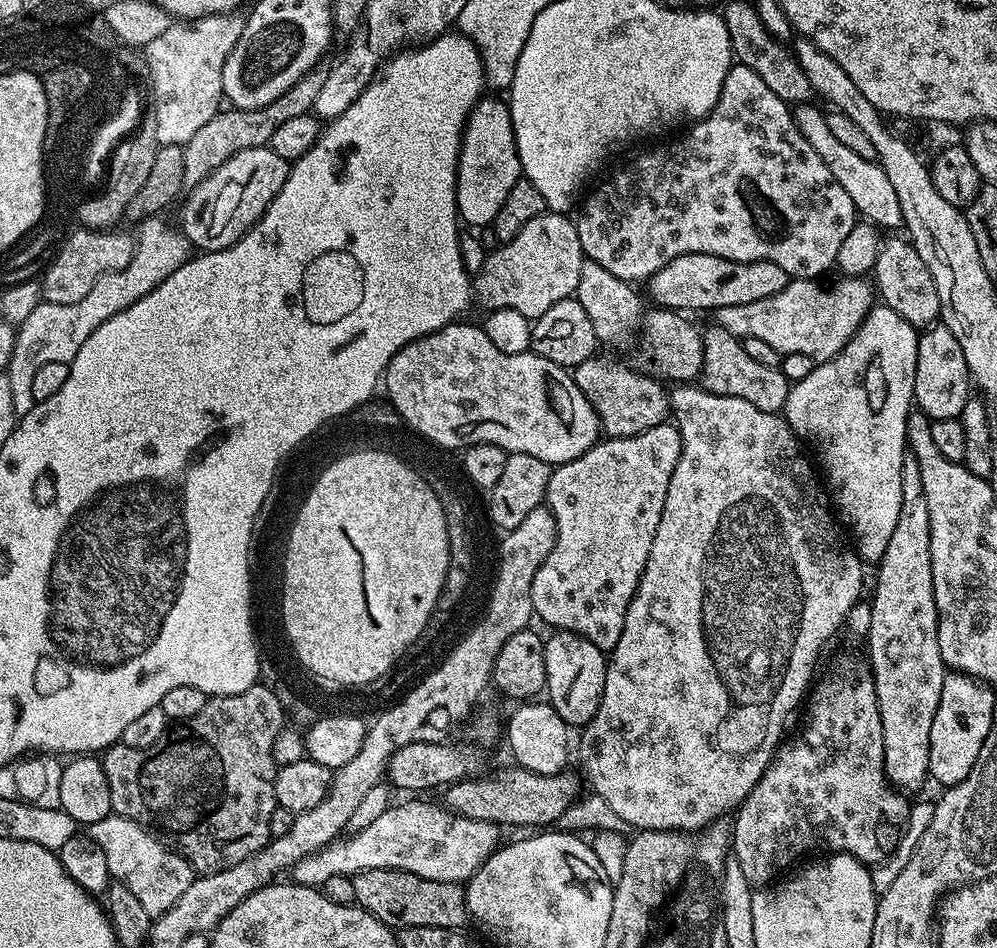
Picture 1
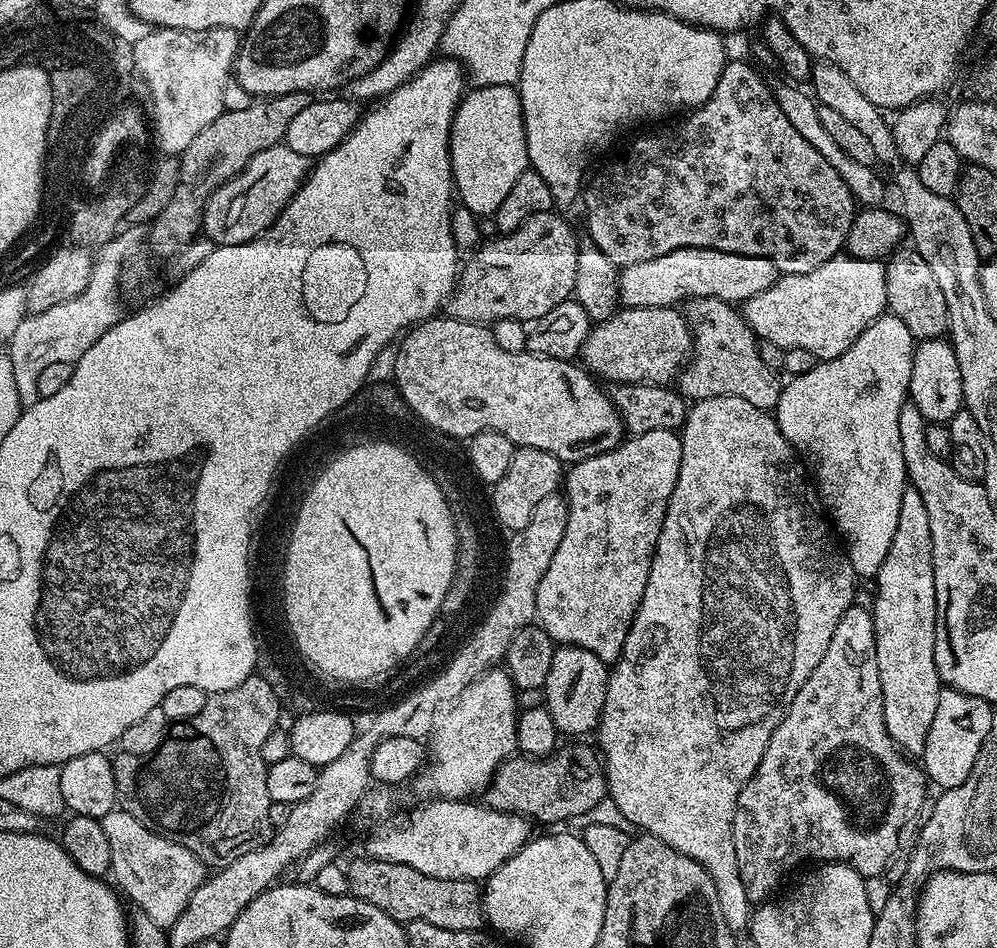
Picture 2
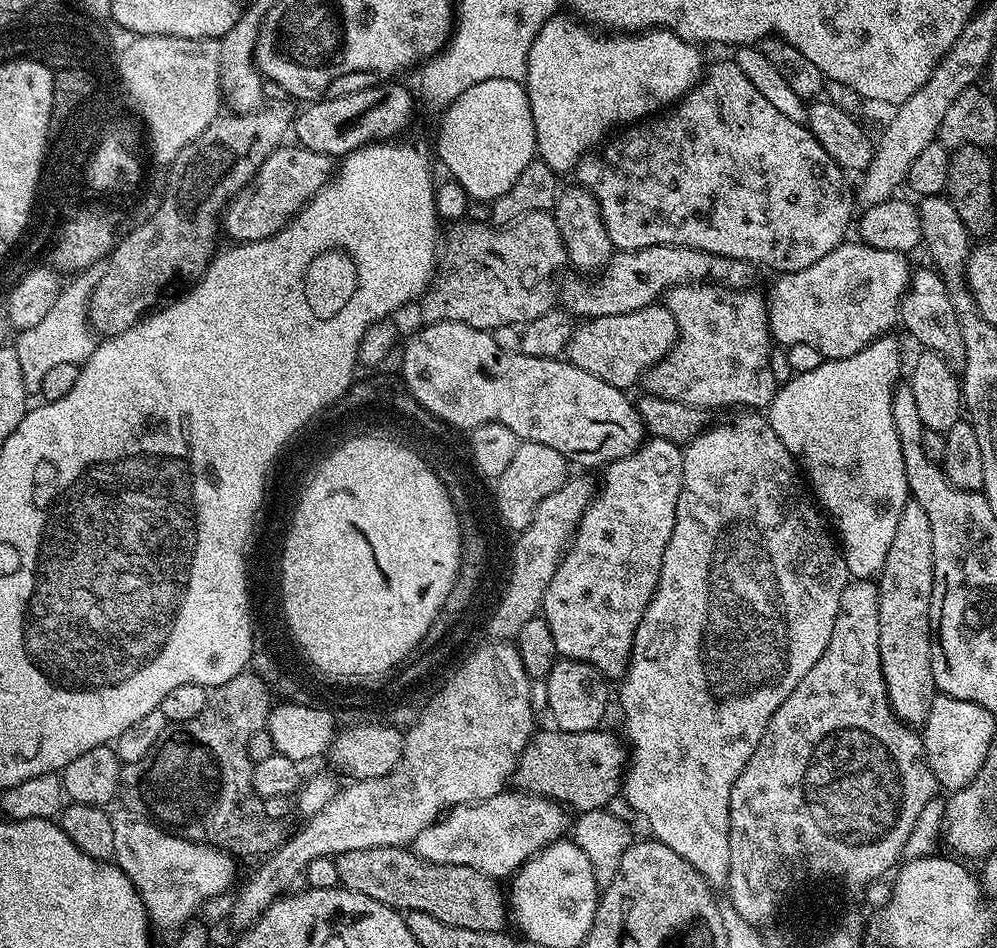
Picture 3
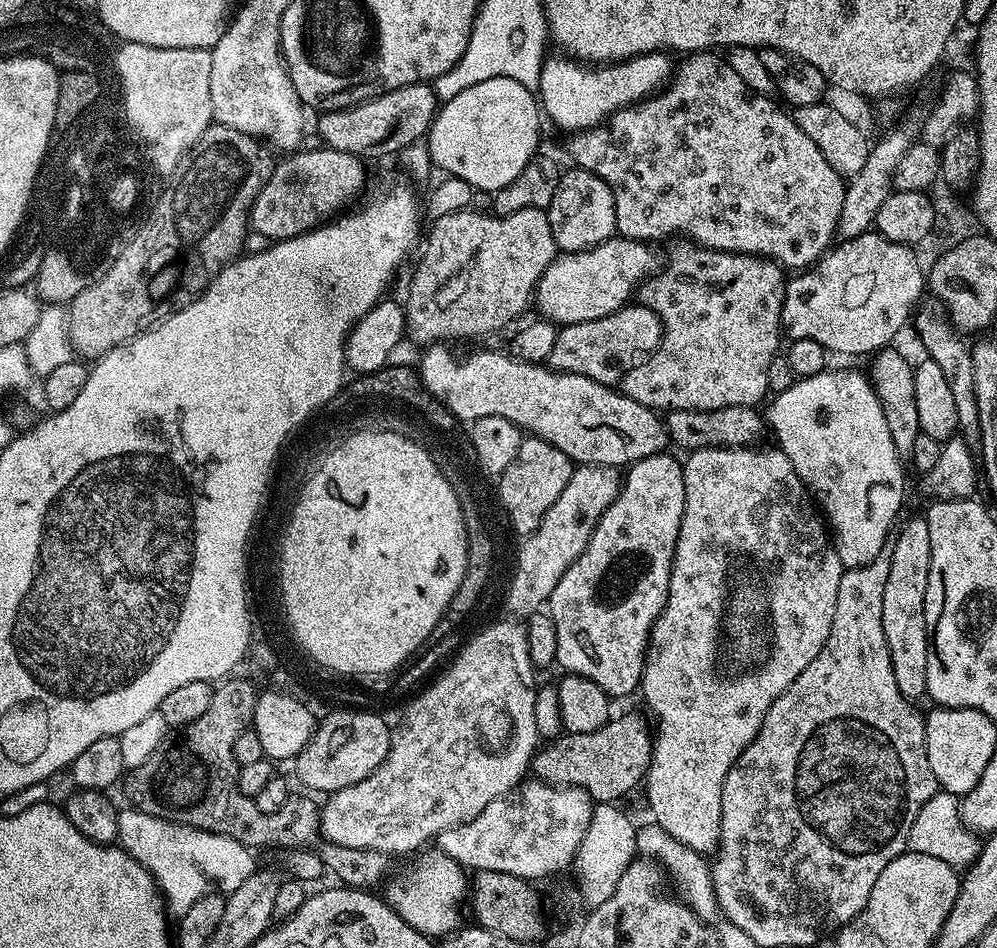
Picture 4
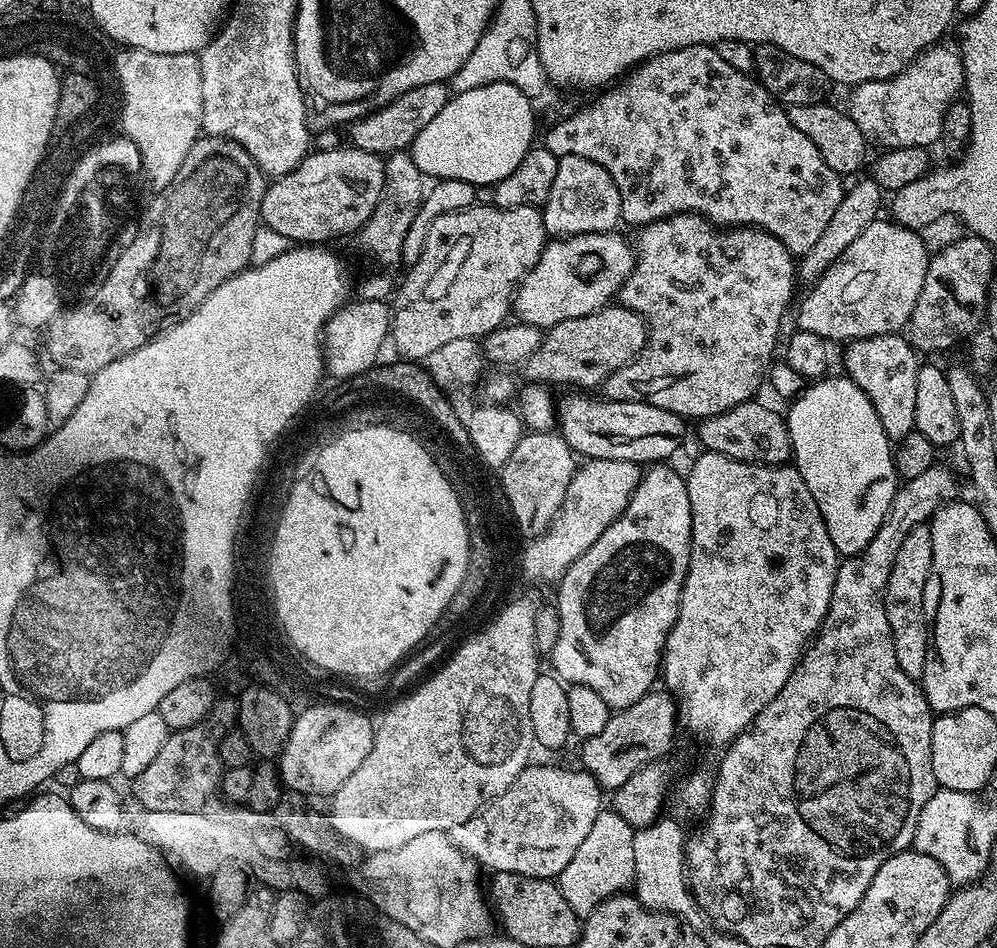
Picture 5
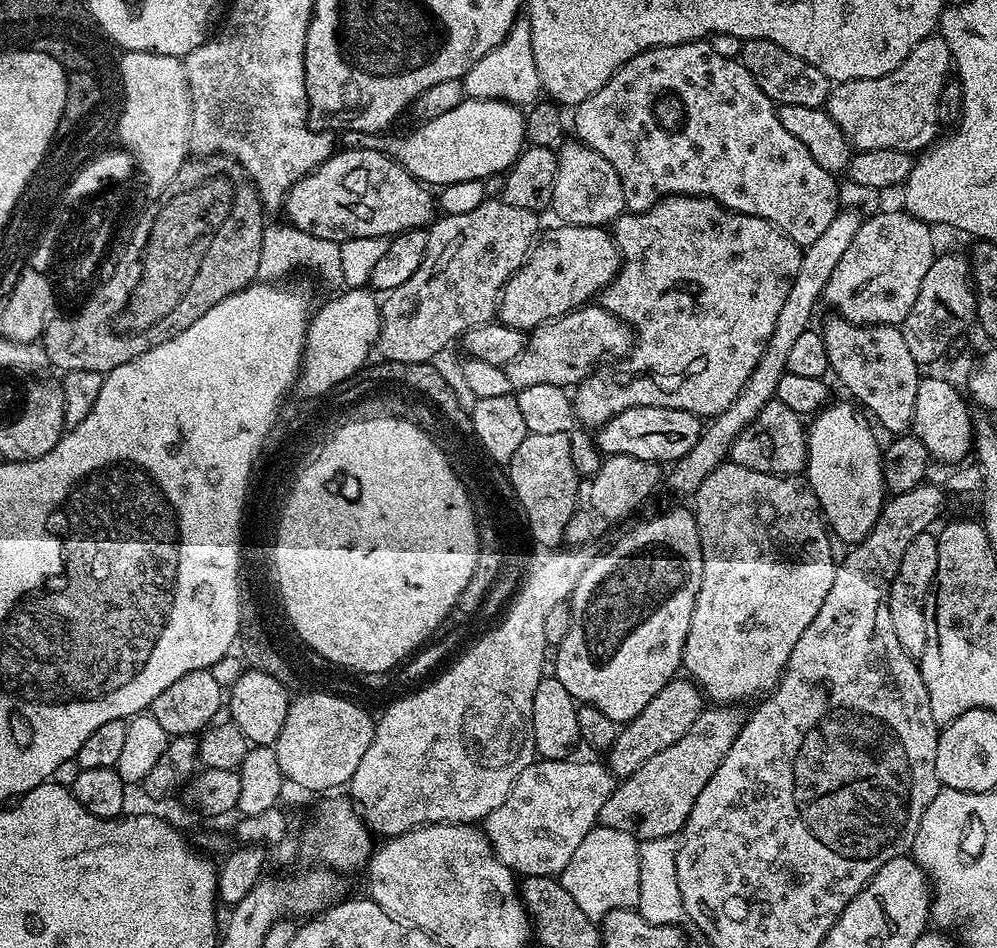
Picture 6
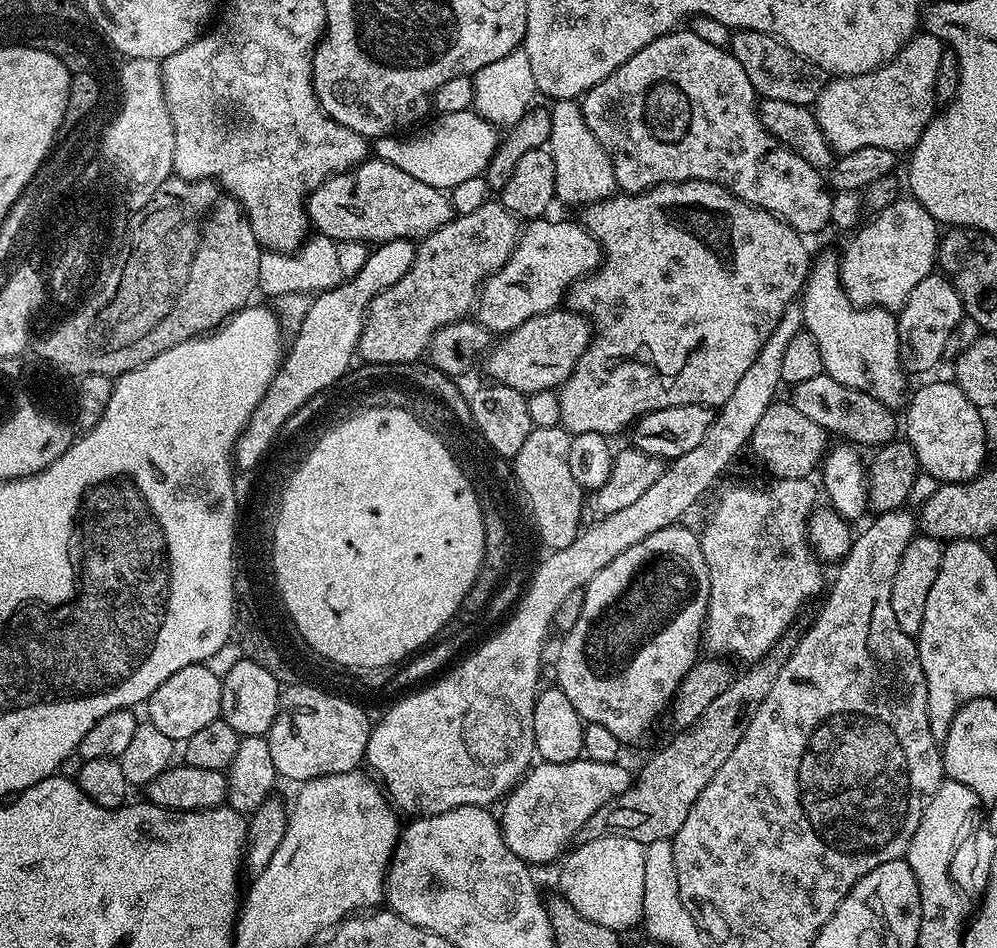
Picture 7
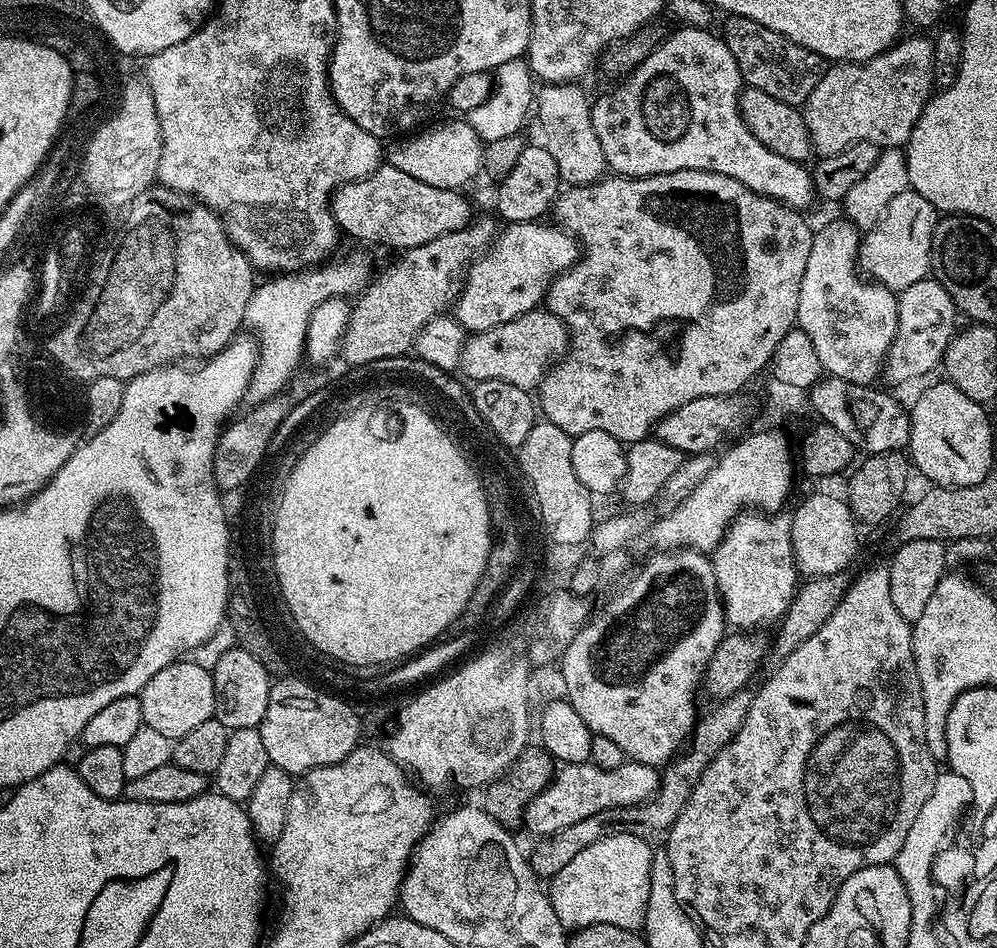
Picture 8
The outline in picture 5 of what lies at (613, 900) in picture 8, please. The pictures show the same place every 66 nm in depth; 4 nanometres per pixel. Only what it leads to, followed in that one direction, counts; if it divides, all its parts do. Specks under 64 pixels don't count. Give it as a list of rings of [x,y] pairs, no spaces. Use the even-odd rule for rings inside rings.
[[[602,810],[598,818],[594,818],[594,826],[590,826],[590,834],[582,841],[582,846],[574,850],[574,858],[570,858],[566,870],[562,870],[558,883],[566,902],[574,911],[587,914],[594,911],[603,900],[623,893],[633,887],[634,874],[634,834],[632,828],[614,810]]]

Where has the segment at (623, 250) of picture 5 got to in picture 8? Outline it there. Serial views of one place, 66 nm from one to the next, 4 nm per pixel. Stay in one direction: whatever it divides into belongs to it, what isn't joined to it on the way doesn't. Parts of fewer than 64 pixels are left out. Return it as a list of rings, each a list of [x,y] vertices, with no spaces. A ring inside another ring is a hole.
[[[548,222],[508,224],[487,251],[472,261],[454,304],[456,321],[469,333],[502,326],[502,322],[541,307],[553,280],[580,259],[582,249],[576,239],[555,223],[544,223]]]

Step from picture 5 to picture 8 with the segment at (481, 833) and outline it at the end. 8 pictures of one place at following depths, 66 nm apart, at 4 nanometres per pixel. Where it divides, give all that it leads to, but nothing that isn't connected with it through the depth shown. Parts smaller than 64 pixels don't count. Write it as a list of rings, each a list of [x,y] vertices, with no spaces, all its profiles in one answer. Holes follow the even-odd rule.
[[[628,760],[616,768],[602,768],[591,762],[565,764],[553,775],[551,782],[528,803],[522,824],[533,832],[533,837],[547,838],[566,830],[566,826],[574,826],[574,822],[590,818],[590,814],[645,804],[659,791],[660,772],[637,760]]]

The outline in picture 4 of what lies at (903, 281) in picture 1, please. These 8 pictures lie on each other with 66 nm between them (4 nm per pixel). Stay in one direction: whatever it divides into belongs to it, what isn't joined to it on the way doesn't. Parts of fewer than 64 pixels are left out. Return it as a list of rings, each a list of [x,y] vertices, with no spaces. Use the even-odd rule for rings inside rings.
[[[928,298],[915,309],[916,336],[925,348],[927,359],[938,362],[942,375],[950,385],[950,395],[954,397],[954,411],[960,419],[959,433],[973,448],[980,442],[981,424],[978,422],[978,398],[974,398],[974,358],[969,341],[957,332],[952,323],[947,308],[935,298]],[[928,300],[928,301],[927,301]]]

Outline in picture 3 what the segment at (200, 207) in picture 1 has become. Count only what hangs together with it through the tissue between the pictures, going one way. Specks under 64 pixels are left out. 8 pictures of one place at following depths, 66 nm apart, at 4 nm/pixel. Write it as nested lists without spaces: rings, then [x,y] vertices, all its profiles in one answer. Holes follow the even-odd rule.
[[[288,142],[262,162],[259,174],[222,213],[222,228],[232,242],[265,240],[282,230],[319,194],[334,172],[333,157]]]

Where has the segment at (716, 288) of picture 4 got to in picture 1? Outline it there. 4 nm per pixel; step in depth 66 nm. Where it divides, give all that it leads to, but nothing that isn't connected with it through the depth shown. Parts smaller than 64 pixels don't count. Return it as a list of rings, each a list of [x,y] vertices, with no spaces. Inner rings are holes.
[[[719,326],[711,327],[705,327],[702,332],[704,365],[698,377],[699,383],[707,392],[742,398],[758,406],[758,410],[779,413],[786,402],[790,387],[790,381],[781,374],[779,367],[771,368],[746,354],[743,339],[732,334],[730,330]]]

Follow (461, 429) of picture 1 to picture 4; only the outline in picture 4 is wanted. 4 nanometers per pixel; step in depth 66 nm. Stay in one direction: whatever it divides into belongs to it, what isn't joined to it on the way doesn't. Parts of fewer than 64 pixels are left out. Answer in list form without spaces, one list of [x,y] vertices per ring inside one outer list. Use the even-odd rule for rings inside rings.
[[[444,342],[427,345],[423,349],[424,357],[418,365],[418,375],[424,389],[438,402],[444,404],[460,422],[471,422],[478,418],[497,416],[510,418],[525,433],[541,436],[546,442],[558,446],[577,465],[611,464],[628,466],[642,458],[665,451],[669,447],[668,425],[660,420],[655,411],[634,398],[625,396],[615,387],[594,382],[582,374],[556,372],[544,364],[531,364],[517,360],[515,356],[504,352],[472,352],[468,357],[455,356],[449,345]]]

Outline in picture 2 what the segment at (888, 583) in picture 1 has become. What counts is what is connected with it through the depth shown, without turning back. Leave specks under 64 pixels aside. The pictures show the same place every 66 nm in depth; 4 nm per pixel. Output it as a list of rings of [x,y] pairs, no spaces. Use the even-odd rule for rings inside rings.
[[[905,487],[902,494],[902,510],[898,510],[898,527],[890,542],[886,562],[874,577],[876,601],[870,604],[874,622],[874,642],[878,658],[878,682],[882,682],[882,710],[886,718],[886,730],[901,752],[912,758],[924,755],[926,734],[930,734],[930,722],[938,710],[938,694],[941,690],[938,666],[934,666],[934,638],[936,637],[936,595],[934,594],[934,550],[930,538],[930,514],[922,503],[922,494],[914,487]]]

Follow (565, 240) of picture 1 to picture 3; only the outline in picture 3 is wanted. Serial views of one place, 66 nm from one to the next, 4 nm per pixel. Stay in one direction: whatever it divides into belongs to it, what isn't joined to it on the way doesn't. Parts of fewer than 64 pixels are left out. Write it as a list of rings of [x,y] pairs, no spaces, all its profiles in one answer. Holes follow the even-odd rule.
[[[526,214],[506,228],[468,223],[453,223],[443,237],[438,275],[422,297],[423,319],[453,320],[495,330],[502,326],[523,326],[553,311],[558,296],[556,275],[560,267],[568,264],[555,215]]]

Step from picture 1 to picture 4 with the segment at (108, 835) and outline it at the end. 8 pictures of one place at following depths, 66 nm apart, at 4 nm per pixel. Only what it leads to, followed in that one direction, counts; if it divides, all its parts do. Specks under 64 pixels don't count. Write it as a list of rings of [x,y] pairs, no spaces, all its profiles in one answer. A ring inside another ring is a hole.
[[[124,806],[117,811],[118,844],[125,852],[128,852],[137,860],[147,872],[156,879],[156,887],[159,888],[164,898],[167,911],[179,917],[189,910],[190,906],[198,902],[211,891],[227,894],[238,890],[246,878],[258,870],[258,863],[249,848],[225,835],[213,834],[210,831],[199,830],[188,825],[176,824],[172,820],[164,819],[163,815],[152,812],[139,812],[131,806]]]

